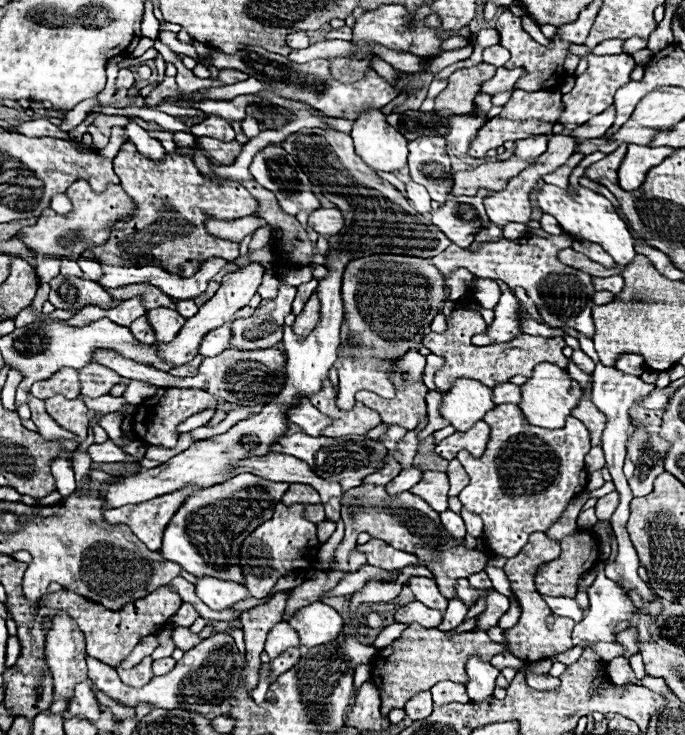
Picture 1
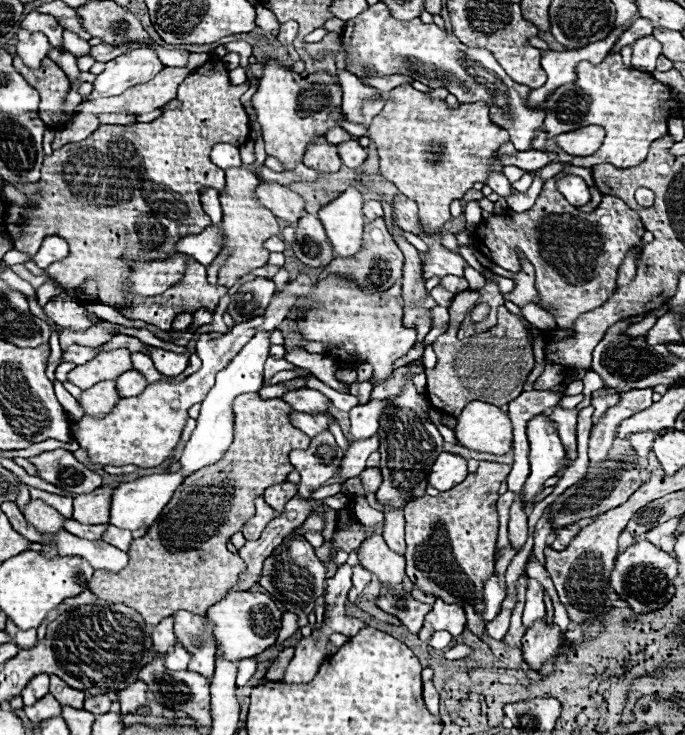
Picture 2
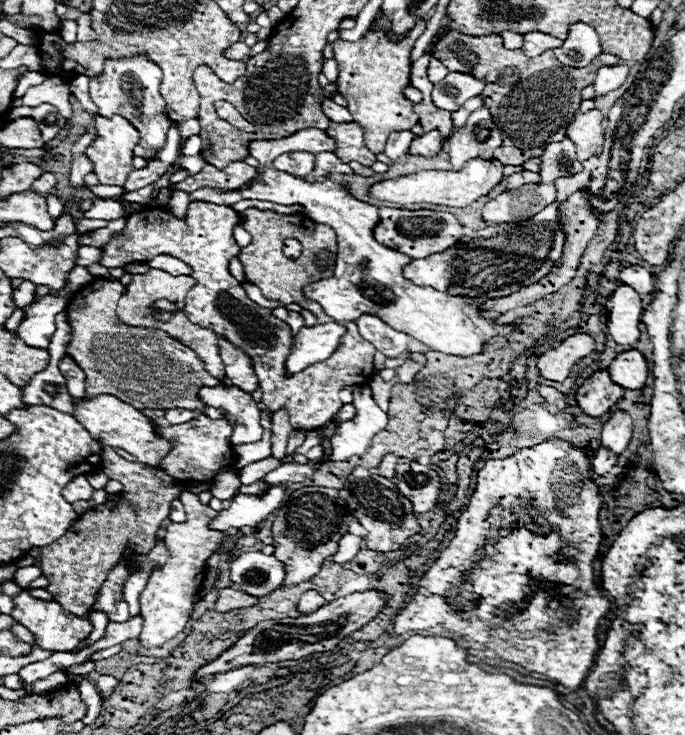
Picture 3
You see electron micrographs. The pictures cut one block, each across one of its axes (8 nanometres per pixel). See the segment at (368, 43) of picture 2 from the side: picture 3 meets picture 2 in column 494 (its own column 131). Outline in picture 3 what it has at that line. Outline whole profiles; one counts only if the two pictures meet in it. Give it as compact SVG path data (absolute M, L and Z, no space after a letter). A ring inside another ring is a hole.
M128 58L128 60L108 60L104 72L90 80L92 102L100 108L100 116L112 118L114 114L124 116L138 132L140 146L158 150L166 144L166 130L172 124L166 114L166 102L160 94L162 70L146 62L146 58Z

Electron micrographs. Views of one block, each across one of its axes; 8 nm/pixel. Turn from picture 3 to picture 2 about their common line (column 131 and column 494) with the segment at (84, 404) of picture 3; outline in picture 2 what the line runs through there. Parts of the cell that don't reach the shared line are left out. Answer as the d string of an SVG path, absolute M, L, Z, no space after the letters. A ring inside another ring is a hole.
M480 400L466 404L454 432L458 442L468 450L502 456L512 448L512 422L508 414Z

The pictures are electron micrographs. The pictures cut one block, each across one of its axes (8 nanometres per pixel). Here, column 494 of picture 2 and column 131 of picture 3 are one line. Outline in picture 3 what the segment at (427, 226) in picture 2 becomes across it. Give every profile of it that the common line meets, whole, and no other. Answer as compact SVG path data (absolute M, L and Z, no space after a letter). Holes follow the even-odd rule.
M122 116L96 118L98 138L88 148L88 156L94 162L94 174L100 184L124 186L132 166L132 148L138 144L140 134Z

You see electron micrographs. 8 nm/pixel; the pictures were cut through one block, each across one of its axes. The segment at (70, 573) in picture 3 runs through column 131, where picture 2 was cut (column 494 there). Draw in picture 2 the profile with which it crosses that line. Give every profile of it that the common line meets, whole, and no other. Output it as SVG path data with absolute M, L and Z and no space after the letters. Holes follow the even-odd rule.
M482 460L480 468L452 490L406 504L406 574L414 586L446 604L476 606L482 602L484 580L494 574L494 550L500 526L496 510L498 488L508 474L508 464Z

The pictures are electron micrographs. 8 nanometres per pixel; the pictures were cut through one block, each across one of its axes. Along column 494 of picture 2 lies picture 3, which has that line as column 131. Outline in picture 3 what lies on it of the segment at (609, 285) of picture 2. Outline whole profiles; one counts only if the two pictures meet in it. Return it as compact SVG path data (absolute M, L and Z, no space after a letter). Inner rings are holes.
M190 202L184 220L172 216L168 210L146 206L126 218L124 230L114 234L118 238L104 244L100 264L106 268L124 268L132 262L150 262L158 254L168 254L186 262L192 268L191 276L196 280L196 286L186 296L184 310L188 320L200 324L202 328L212 328L218 336L224 336L252 356L254 370L264 392L262 404L270 410L286 408L292 428L312 430L326 426L342 408L338 392L352 384L370 382L374 372L374 346L360 336L355 322L348 322L345 324L347 331L330 358L308 366L298 376L284 378L284 358L288 356L288 346L292 344L288 324L274 318L268 308L252 302L244 288L228 272L230 260L240 252L240 246L234 240L234 226L238 224L240 212L232 206L212 202Z

